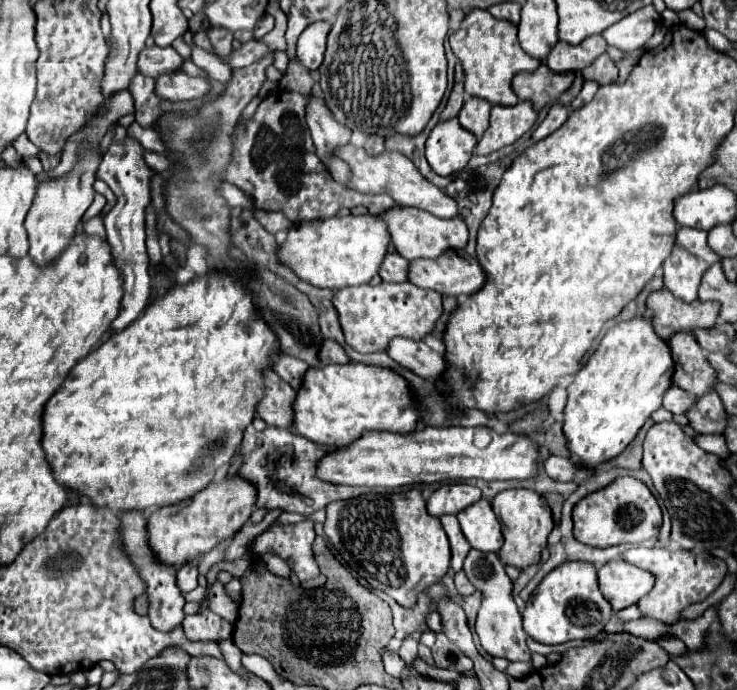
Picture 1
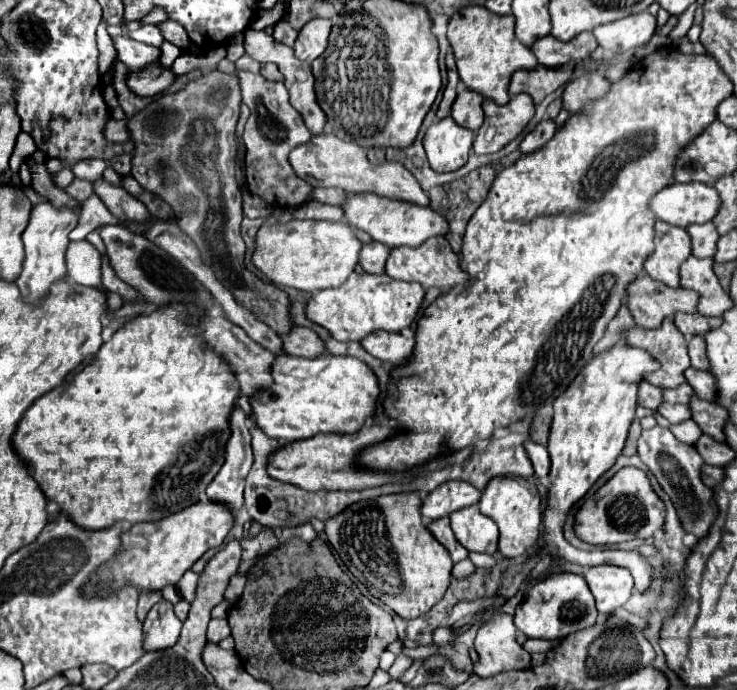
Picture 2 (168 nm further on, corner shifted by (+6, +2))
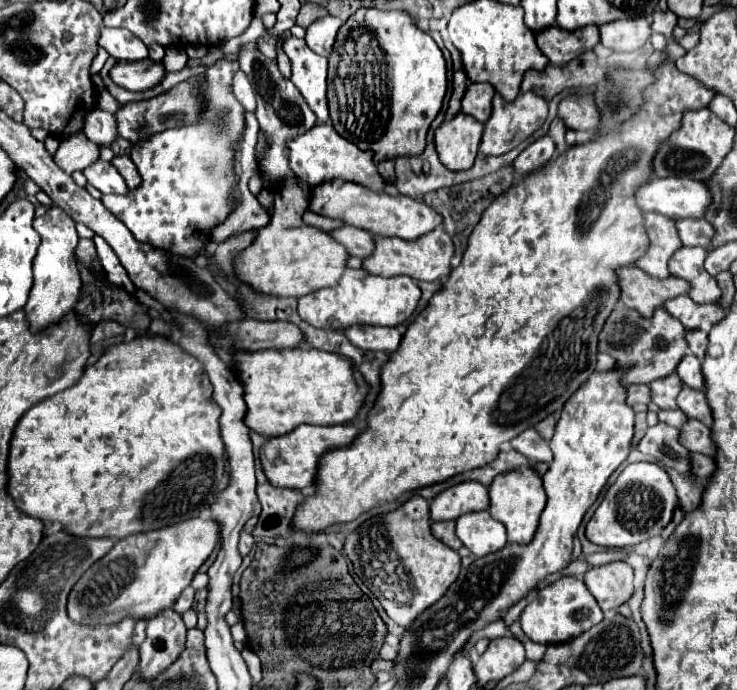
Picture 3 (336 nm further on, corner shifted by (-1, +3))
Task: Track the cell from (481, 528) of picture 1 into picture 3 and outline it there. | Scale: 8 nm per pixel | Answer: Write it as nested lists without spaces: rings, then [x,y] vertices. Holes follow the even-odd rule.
[[[468,512],[456,520],[456,532],[462,544],[474,556],[486,556],[506,546],[506,528],[488,512]]]

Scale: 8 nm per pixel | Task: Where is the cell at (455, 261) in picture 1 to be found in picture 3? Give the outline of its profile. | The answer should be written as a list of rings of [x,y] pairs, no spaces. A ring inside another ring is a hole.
[[[434,230],[426,234],[426,238],[418,238],[418,242],[402,242],[402,238],[378,238],[378,236],[374,236],[374,240],[378,240],[374,254],[366,258],[366,262],[362,262],[362,268],[370,274],[378,276],[406,274],[414,280],[424,282],[434,282],[450,274],[450,258],[454,254],[454,244],[444,230]]]

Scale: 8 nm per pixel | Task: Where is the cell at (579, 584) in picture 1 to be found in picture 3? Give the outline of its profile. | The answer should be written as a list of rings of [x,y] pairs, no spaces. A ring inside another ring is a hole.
[[[562,576],[556,582],[542,586],[536,596],[526,604],[520,624],[524,634],[538,644],[562,644],[578,634],[590,630],[602,620],[602,610],[598,608],[594,596],[586,590],[584,582],[574,576]]]

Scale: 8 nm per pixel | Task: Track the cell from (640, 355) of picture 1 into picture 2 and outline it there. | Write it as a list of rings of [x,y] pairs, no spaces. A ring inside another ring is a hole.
[[[613,345],[611,349],[595,355],[575,377],[575,383],[571,383],[571,387],[567,387],[567,391],[555,399],[555,415],[547,445],[551,455],[551,489],[543,513],[541,541],[544,545],[555,544],[556,556],[564,561],[590,567],[621,565],[629,569],[635,579],[635,593],[645,593],[653,581],[653,567],[645,557],[641,557],[637,551],[623,549],[576,549],[563,539],[563,523],[571,505],[579,501],[607,469],[613,467],[615,459],[623,451],[629,425],[635,419],[639,383],[645,379],[645,373],[657,369],[657,359],[643,349],[629,345]]]

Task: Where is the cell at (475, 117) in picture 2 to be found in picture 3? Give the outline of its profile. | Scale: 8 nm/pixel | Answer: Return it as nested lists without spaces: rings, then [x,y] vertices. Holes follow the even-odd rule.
[[[470,82],[466,88],[466,94],[462,98],[462,112],[468,116],[474,116],[478,122],[486,122],[492,114],[492,98],[494,98],[494,86],[490,84],[474,84]]]

